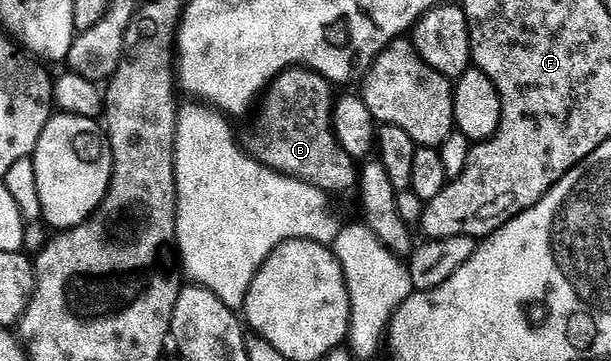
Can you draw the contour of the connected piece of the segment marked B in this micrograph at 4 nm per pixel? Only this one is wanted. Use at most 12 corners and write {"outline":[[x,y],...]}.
{"outline":[[289,69],[268,88],[262,162],[333,196],[358,167],[332,132],[333,84]]}

